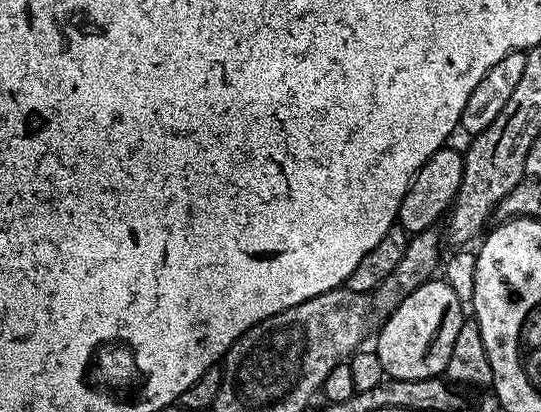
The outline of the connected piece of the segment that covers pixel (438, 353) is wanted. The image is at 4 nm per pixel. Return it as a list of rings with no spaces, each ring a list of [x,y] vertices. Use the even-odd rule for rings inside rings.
[[[431,278],[424,281],[400,306],[385,317],[382,329],[378,332],[376,351],[384,366],[387,377],[392,380],[400,378],[432,378],[442,376],[448,366],[448,358],[452,354],[452,346],[456,343],[456,334],[460,334],[460,326],[464,319],[464,304],[458,300],[455,290],[445,279]]]

